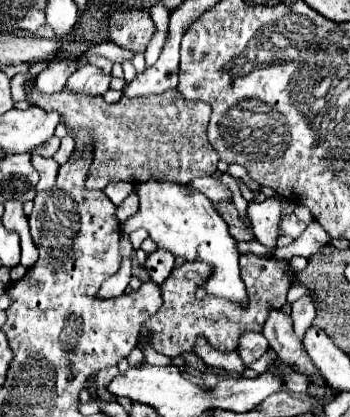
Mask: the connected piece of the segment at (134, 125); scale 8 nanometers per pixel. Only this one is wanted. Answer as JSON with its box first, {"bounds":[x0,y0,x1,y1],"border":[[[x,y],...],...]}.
{"bounds":[23,83,219,189],"border":[[[35,83],[31,87],[23,85],[27,93],[27,101],[35,107],[41,107],[45,111],[57,111],[61,117],[75,129],[75,145],[83,145],[83,141],[91,139],[95,143],[93,149],[93,163],[87,177],[89,189],[103,189],[109,183],[115,181],[129,181],[129,183],[141,183],[149,179],[151,175],[173,179],[177,183],[189,183],[195,177],[205,177],[215,173],[219,155],[207,141],[207,123],[211,115],[211,105],[205,101],[189,101],[185,99],[177,89],[169,89],[161,95],[147,95],[147,97],[121,97],[117,103],[105,103],[103,97],[91,97],[83,93],[71,93],[63,87],[63,91],[57,91],[53,95],[43,95],[35,91]]]}

